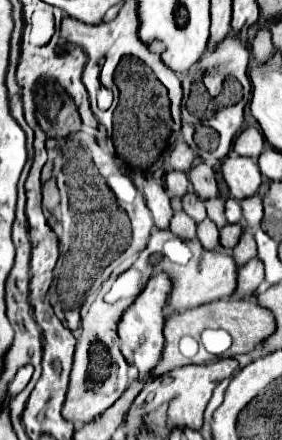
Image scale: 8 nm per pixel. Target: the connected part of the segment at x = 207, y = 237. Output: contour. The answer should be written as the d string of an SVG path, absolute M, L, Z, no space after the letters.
M210 219L202 221L202 225L198 225L198 239L200 239L202 247L208 251L220 249L220 231L216 229L216 225Z

